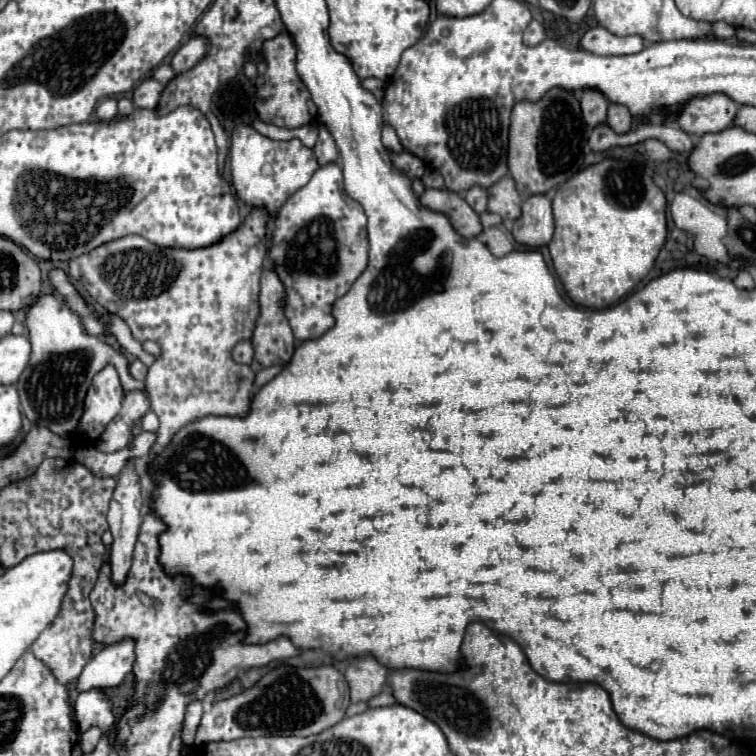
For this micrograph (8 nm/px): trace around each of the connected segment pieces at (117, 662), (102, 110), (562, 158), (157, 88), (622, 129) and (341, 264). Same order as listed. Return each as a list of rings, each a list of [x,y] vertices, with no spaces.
[[[130,639],[104,647],[88,661],[84,671],[76,679],[76,691],[84,693],[88,689],[104,691],[110,687],[118,687],[124,681],[124,677],[132,671],[132,661],[134,643]]]
[[[108,97],[108,99],[104,99],[104,101],[98,105],[96,115],[98,115],[100,119],[104,119],[104,121],[114,119],[114,117],[116,117],[116,97]]]
[[[552,89],[538,103],[516,103],[510,125],[508,169],[518,193],[544,195],[578,173],[584,161],[584,127],[580,99],[574,93]]]
[[[144,79],[144,81],[136,87],[132,101],[134,101],[136,107],[156,109],[162,91],[164,91],[164,85],[162,85],[160,81],[156,81],[156,79]]]
[[[610,105],[608,107],[608,121],[616,133],[628,133],[632,129],[632,115],[624,105]]]
[[[328,163],[316,169],[308,185],[300,187],[278,211],[276,229],[272,235],[270,257],[276,263],[276,273],[286,285],[286,317],[298,341],[316,339],[334,325],[332,305],[338,297],[348,293],[352,283],[364,271],[368,263],[368,235],[366,235],[366,215],[358,201],[344,193],[342,169],[338,163]]]

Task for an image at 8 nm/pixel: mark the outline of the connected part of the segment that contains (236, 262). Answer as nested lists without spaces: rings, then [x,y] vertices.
[[[254,207],[238,229],[200,249],[158,247],[140,235],[128,235],[70,261],[70,275],[76,281],[82,281],[88,295],[100,307],[122,317],[136,341],[144,343],[150,339],[156,341],[162,349],[162,355],[148,368],[145,379],[146,391],[150,395],[150,409],[160,419],[160,429],[150,457],[162,453],[178,429],[200,417],[246,415],[254,395],[254,371],[248,365],[234,363],[230,351],[238,341],[250,339],[258,317],[258,283],[262,263],[268,253],[266,225],[272,217],[274,215],[268,209]]]

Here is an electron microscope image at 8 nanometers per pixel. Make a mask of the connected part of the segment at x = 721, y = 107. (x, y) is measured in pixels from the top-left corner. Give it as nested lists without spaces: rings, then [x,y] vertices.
[[[708,95],[696,97],[684,105],[684,109],[674,117],[674,121],[692,135],[720,133],[734,125],[738,105],[726,95]]]

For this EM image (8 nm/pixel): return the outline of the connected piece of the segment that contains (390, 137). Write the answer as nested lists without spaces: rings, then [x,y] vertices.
[[[384,125],[384,129],[382,129],[382,141],[384,141],[384,147],[390,149],[390,151],[404,151],[400,141],[398,141],[396,131],[390,125]]]

